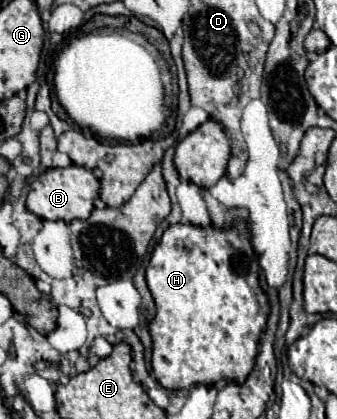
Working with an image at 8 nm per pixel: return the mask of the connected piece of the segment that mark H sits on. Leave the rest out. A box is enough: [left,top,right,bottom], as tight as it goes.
[146,224,270,392]

